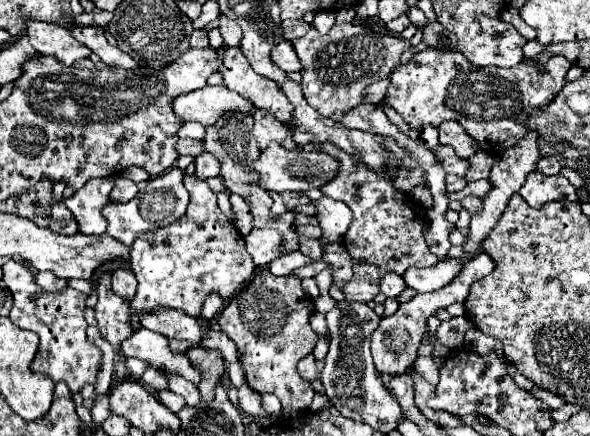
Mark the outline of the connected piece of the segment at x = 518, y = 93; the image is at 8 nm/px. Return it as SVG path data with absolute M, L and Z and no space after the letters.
M425 48L415 54L405 66L391 72L391 86L385 102L395 108L411 128L423 124L437 126L445 120L459 122L465 132L479 144L481 150L499 156L515 146L529 130L527 118L535 108L545 108L565 86L565 76L571 64L563 56L551 56L547 64L527 68L523 62L515 68L475 66L457 50Z

